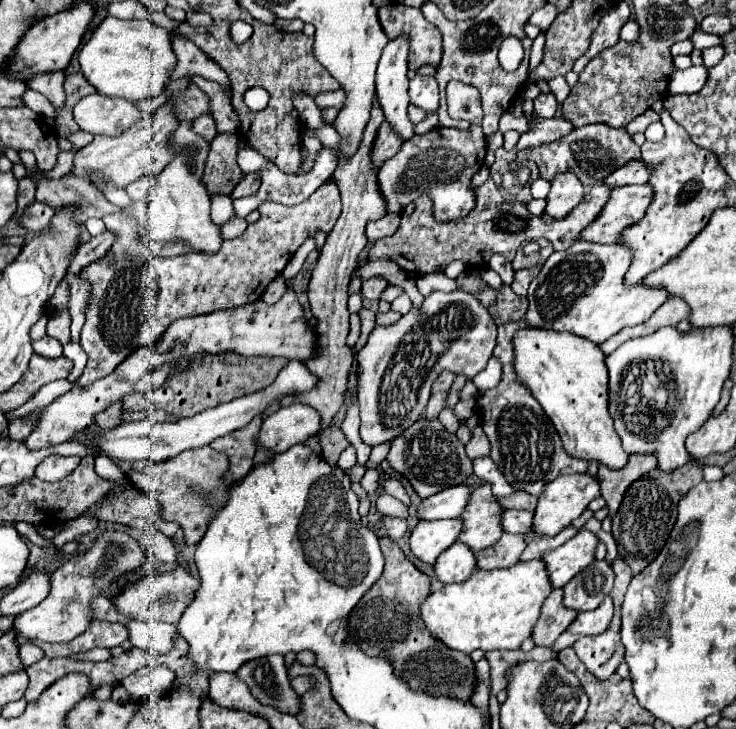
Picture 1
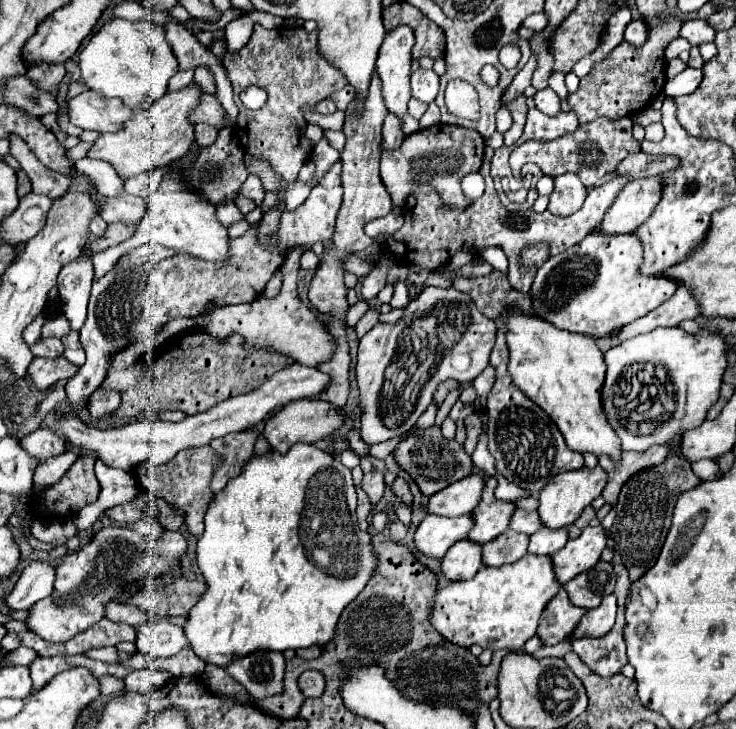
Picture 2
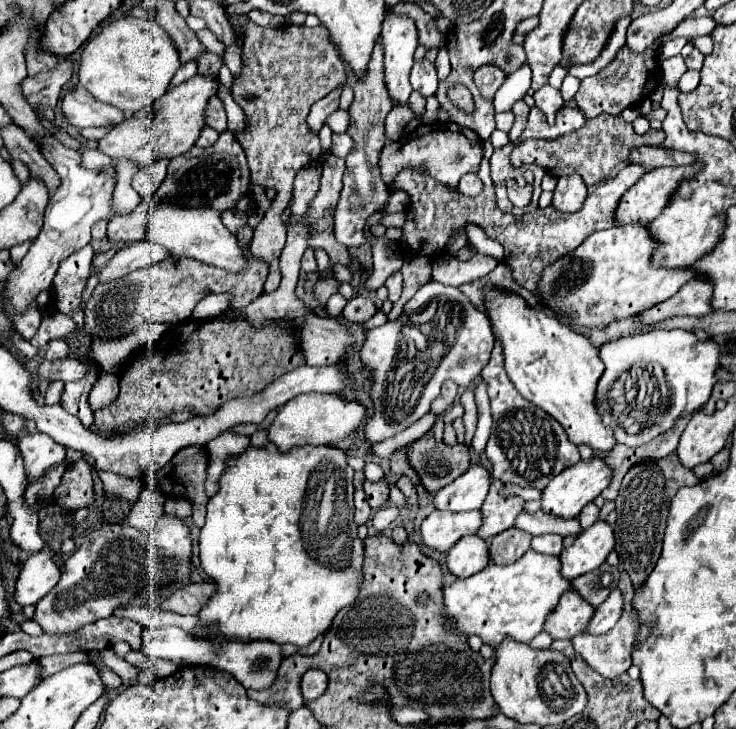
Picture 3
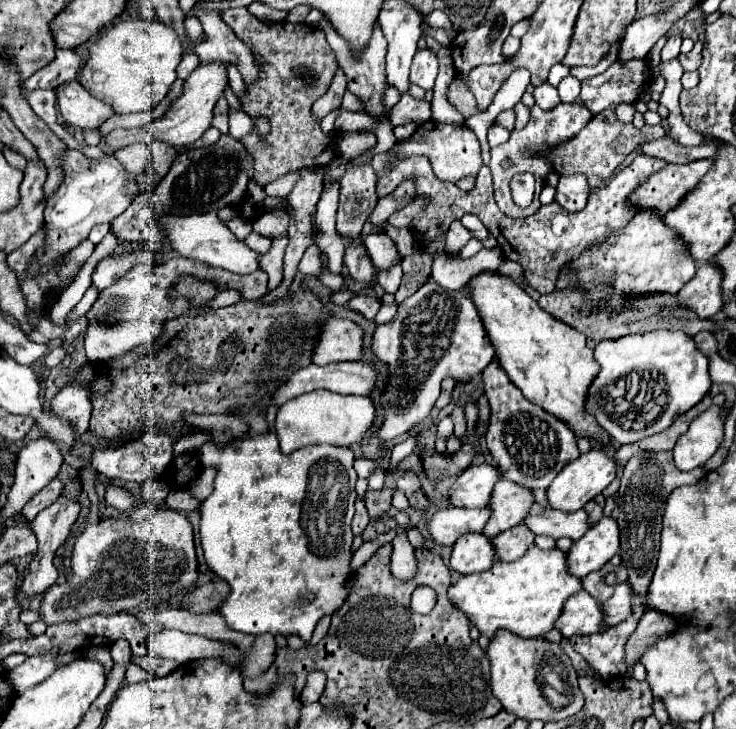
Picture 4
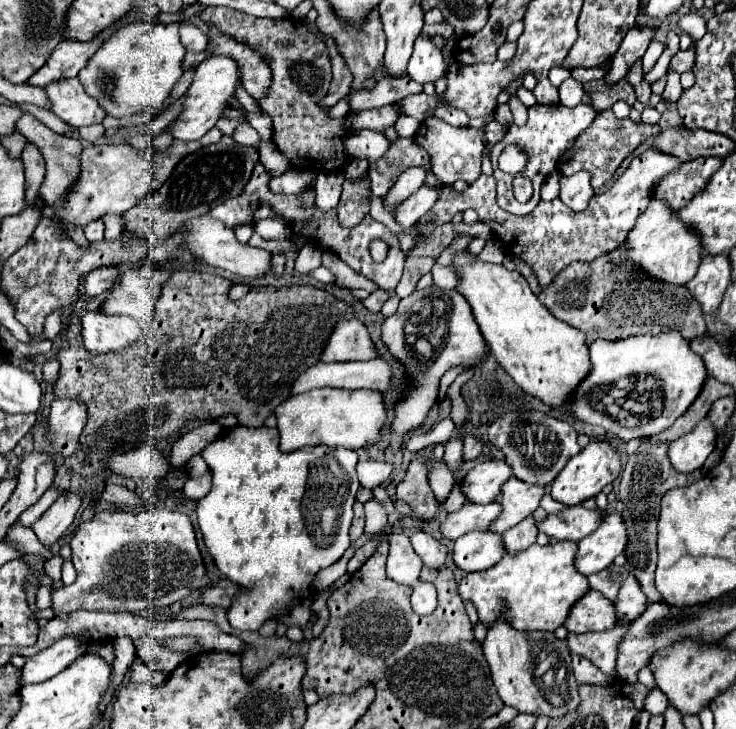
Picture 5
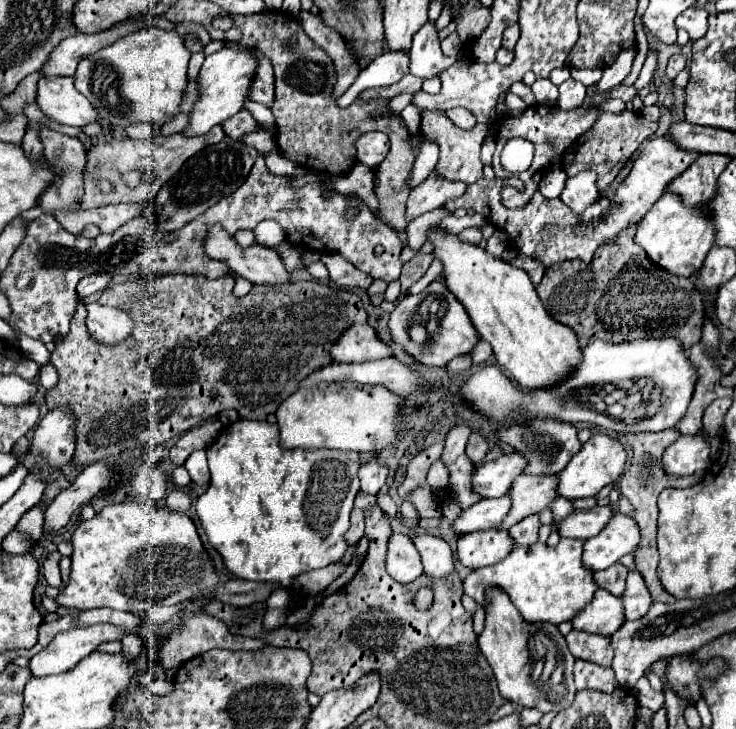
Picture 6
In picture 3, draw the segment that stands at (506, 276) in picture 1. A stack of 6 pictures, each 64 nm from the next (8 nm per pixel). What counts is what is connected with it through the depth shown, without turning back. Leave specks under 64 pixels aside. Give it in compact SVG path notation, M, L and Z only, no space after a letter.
M470 222L470 224L466 224L466 234L468 234L470 244L474 244L480 252L484 252L484 254L488 254L488 256L494 256L496 260L504 262L502 244L496 242L496 240L492 240L492 238L486 234L486 230L484 230L482 226Z

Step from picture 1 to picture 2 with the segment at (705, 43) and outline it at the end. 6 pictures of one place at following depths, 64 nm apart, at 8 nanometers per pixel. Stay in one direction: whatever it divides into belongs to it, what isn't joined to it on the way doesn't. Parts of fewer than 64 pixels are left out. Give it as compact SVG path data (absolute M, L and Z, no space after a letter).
M686 20L680 29L680 37L685 38L691 46L699 46L704 42L713 42L715 30L705 20Z

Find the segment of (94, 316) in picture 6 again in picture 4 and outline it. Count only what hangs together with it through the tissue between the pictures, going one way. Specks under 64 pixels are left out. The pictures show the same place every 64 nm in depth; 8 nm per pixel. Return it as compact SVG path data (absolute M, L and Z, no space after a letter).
M88 320L84 334L84 350L90 363L99 364L128 352L130 348L152 340L158 334L160 326L148 326L136 320L122 320L120 324L96 324Z

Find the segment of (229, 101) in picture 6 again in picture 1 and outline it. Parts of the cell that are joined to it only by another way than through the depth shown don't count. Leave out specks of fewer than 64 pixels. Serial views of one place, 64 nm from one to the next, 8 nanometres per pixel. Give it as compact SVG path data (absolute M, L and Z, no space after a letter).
M168 98L148 120L142 124L138 120L128 128L128 132L122 132L120 136L94 136L94 140L80 148L80 152L74 158L72 174L86 176L86 168L94 168L104 172L116 186L126 188L130 182L138 180L140 176L156 176L162 172L164 166L170 164L174 154L178 152L178 146L172 144L172 134L176 132L180 120L176 116L176 100Z

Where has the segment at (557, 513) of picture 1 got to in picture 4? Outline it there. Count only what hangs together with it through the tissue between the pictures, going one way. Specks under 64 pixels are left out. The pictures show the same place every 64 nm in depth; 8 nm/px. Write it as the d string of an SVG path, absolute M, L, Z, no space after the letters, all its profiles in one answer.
M592 448L590 452L580 454L576 460L572 460L572 464L566 464L566 468L554 478L554 482L548 488L548 502L552 508L558 510L566 510L566 512L578 510L588 500L598 496L614 478L616 478L614 458L610 458L604 448Z

